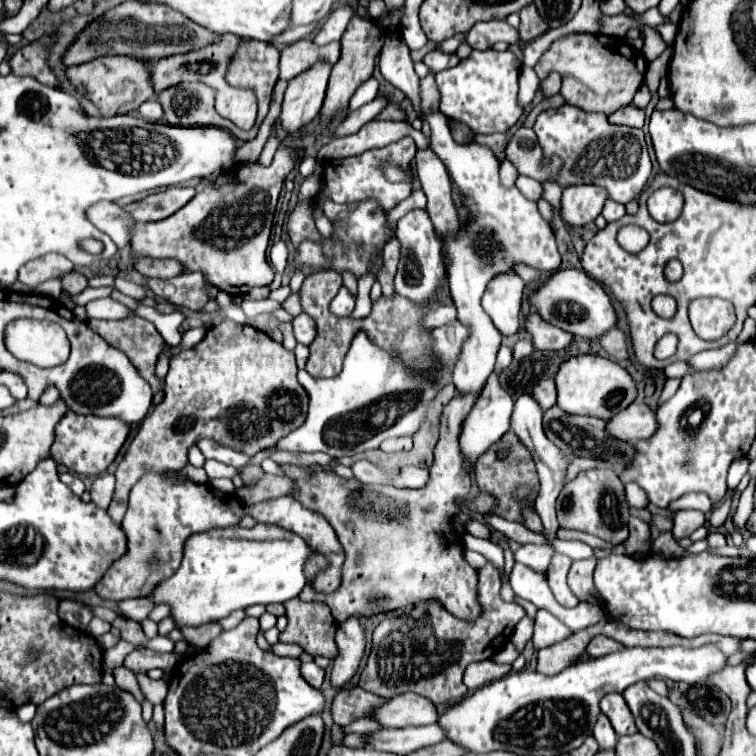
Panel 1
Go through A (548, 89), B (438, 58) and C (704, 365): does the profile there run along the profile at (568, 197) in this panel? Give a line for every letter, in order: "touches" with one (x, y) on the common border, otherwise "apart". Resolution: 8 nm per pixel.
A: apart
B: apart
C: apart

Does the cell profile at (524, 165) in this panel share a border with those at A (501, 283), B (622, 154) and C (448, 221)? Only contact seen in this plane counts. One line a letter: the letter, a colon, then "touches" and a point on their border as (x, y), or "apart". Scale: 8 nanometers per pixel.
A: apart
B: touches (543, 154)
C: apart

